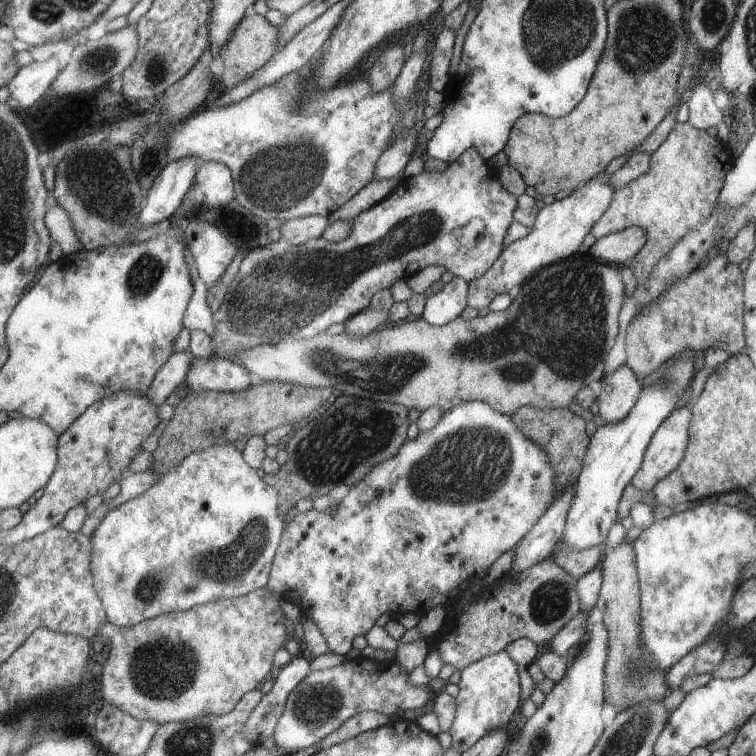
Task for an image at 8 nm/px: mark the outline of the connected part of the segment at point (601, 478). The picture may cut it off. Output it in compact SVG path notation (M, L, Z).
M686 350L664 360L664 364L670 366L666 374L668 382L642 388L642 396L627 418L618 424L604 423L596 429L587 446L583 469L576 479L576 492L560 544L566 544L572 550L588 550L606 542L612 524L618 520L618 504L624 486L628 486L628 482L634 480L635 474L642 468L648 445L651 444L656 429L674 412L677 402L696 374L695 355L694 350Z

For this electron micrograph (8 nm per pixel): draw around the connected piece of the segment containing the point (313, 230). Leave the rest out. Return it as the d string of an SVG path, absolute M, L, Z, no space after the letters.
M311 215L304 218L288 220L280 226L281 236L288 239L288 242L304 244L308 240L316 240L323 236L324 230L331 222L328 217L322 215Z

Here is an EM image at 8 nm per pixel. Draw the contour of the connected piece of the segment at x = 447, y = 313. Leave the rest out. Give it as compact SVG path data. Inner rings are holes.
M453 277L436 294L428 293L421 317L434 326L443 326L461 316L467 307L469 282Z

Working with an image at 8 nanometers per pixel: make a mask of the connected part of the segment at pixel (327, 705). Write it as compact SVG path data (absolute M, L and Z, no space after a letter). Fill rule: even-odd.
M361 656L359 659L346 659L336 667L312 671L288 696L286 710L278 718L273 732L276 747L287 754L307 749L358 713L374 711L390 716L423 708L430 700L428 690L428 685L414 686L410 682L410 672L396 660L381 662Z

